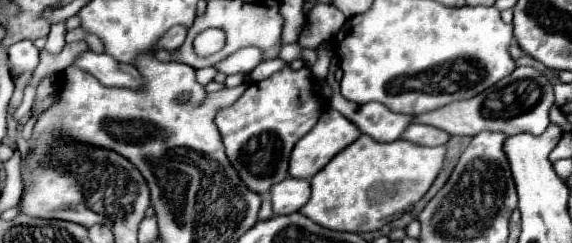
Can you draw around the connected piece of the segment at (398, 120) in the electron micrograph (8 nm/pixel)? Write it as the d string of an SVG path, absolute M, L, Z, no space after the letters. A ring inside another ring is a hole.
M338 84L332 86L330 106L342 112L350 122L354 122L362 134L368 134L378 142L398 140L402 132L412 124L412 116L390 112L384 104L378 104L378 102L352 104L350 100L344 100L338 90Z

